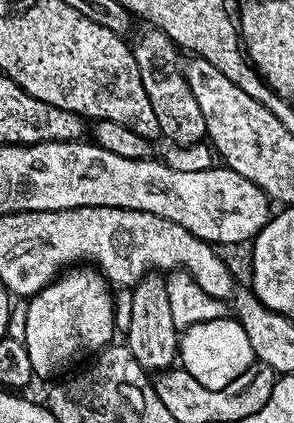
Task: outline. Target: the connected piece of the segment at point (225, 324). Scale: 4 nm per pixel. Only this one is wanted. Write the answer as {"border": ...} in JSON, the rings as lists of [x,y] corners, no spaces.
{"border":[[[229,316],[186,326],[179,338],[180,365],[188,374],[195,376],[195,380],[199,380],[203,388],[227,388],[227,384],[231,384],[231,380],[235,380],[248,366],[252,366],[254,361],[247,332],[240,322]]]}

